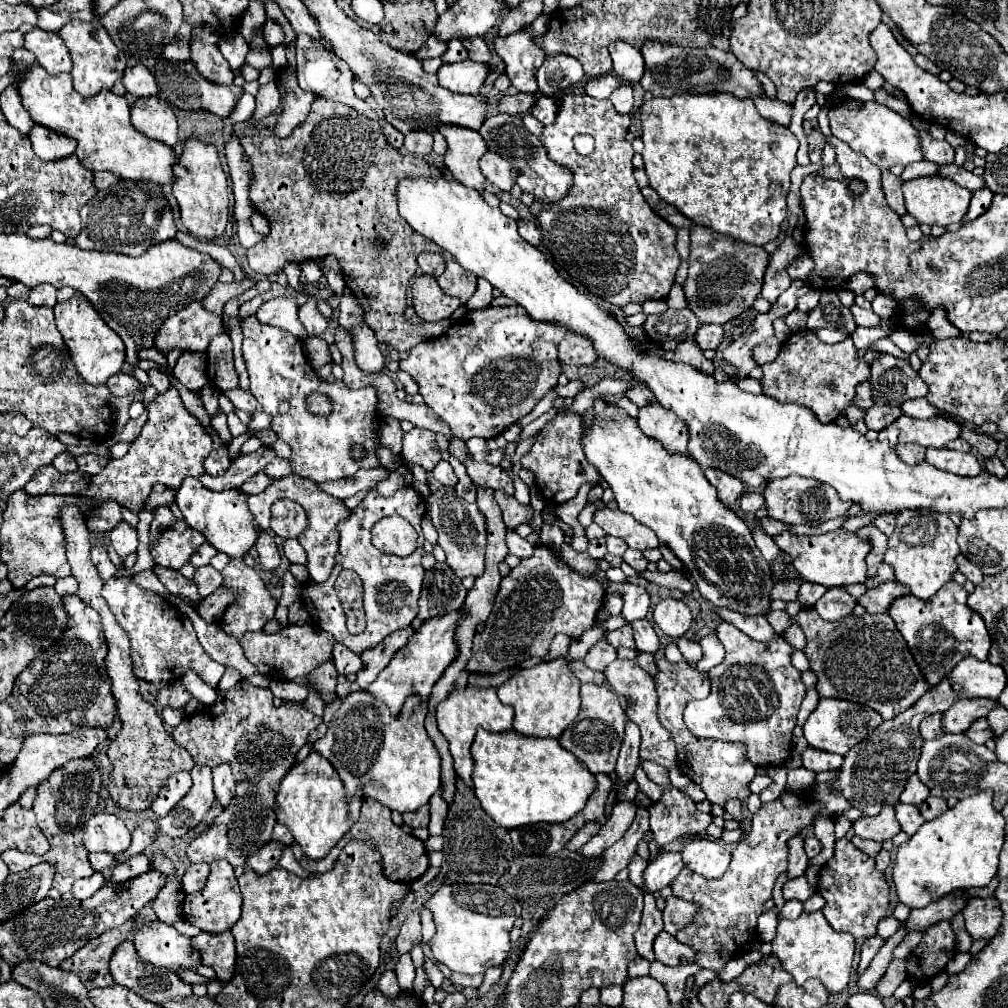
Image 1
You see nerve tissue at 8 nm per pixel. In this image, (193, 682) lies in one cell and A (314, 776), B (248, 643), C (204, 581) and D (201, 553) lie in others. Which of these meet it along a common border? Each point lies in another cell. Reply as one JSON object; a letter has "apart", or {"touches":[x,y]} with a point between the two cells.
{"A":"apart","B":"apart","C":"apart","D":"apart"}

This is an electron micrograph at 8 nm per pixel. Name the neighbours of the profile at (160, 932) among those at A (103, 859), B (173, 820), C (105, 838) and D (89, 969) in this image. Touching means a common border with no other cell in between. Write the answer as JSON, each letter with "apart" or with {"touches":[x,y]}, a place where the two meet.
{"A":"apart","B":"apart","C":"apart","D":{"touches":[134,930]}}

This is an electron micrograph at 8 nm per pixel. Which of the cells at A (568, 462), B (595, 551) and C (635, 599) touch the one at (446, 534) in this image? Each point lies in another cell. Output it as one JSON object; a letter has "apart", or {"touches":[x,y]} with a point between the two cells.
{"A":"apart","B":"apart","C":"apart"}

